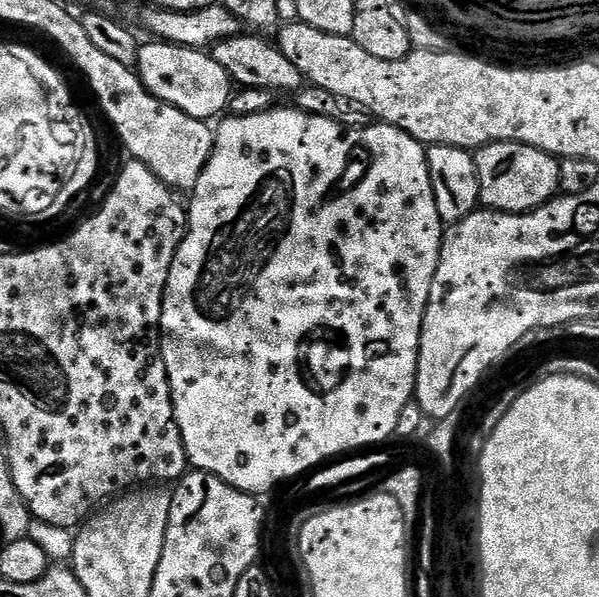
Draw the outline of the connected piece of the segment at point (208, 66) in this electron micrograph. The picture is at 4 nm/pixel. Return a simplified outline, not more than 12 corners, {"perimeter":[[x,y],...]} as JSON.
{"perimeter":[[149,40],[135,69],[147,93],[213,120],[231,79],[212,53]]}

